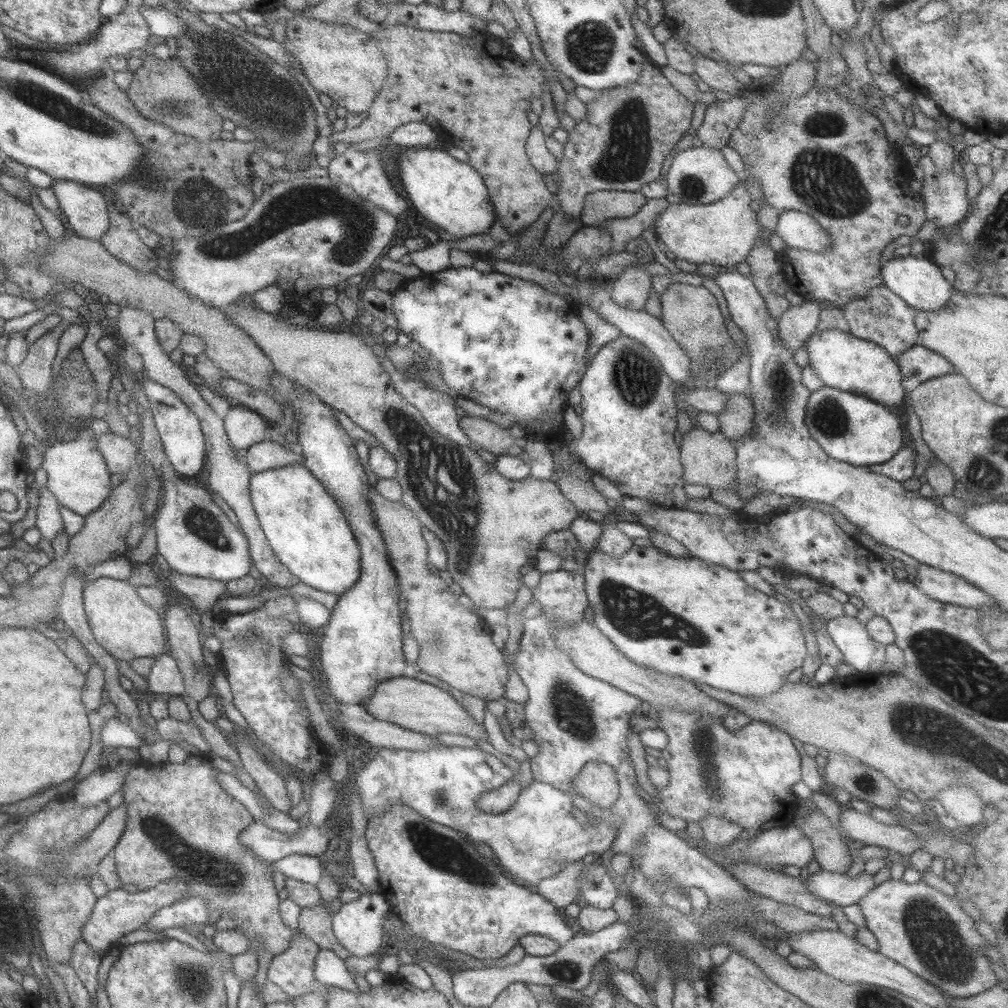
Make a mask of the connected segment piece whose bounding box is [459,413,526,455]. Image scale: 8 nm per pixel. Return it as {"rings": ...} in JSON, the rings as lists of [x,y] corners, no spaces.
{"rings":[[[462,413],[460,428],[476,447],[501,455],[507,452],[514,444],[523,447],[525,437],[515,438],[510,435],[510,430],[476,415]]]}

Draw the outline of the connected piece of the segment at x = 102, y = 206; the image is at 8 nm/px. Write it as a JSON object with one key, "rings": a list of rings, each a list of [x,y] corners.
{"rings":[[[58,179],[52,180],[50,188],[58,199],[61,212],[64,212],[68,219],[68,226],[70,226],[72,234],[98,241],[110,228],[108,204],[100,192],[92,190],[89,186],[83,186],[81,183]]]}

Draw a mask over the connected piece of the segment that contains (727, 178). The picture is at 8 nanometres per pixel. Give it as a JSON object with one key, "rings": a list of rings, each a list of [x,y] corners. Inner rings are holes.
{"rings":[[[704,144],[698,148],[686,148],[686,150],[678,152],[674,155],[671,165],[666,177],[670,197],[683,204],[696,205],[717,202],[717,200],[728,196],[741,179],[741,175],[734,172],[721,150],[710,148]]]}

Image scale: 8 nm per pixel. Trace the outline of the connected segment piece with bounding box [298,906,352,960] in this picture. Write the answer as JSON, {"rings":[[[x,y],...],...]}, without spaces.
{"rings":[[[325,906],[303,908],[299,917],[298,930],[311,938],[319,949],[334,951],[340,958],[346,960],[352,954],[335,937],[332,917]]]}

